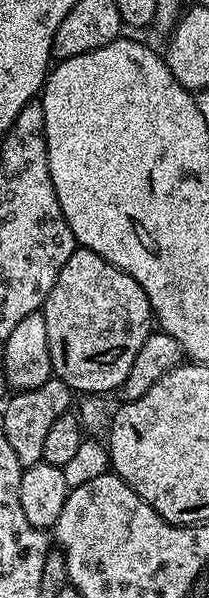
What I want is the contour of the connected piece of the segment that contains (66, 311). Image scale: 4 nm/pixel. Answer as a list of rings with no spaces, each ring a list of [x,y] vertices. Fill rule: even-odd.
[[[82,246],[76,247],[69,262],[65,262],[65,266],[61,266],[61,274],[57,274],[57,282],[53,282],[53,290],[49,290],[49,298],[44,302],[41,311],[45,318],[45,331],[49,334],[51,371],[58,379],[65,381],[70,386],[72,393],[75,394],[104,394],[103,392],[111,392],[114,388],[115,391],[122,389],[125,378],[129,378],[129,370],[133,370],[133,362],[141,350],[141,342],[145,342],[145,338],[153,330],[153,313],[145,290],[141,290],[141,286],[137,286],[137,282],[133,278],[129,278],[129,274],[125,274],[117,266],[113,266],[105,258],[101,258],[96,252],[91,252]]]

